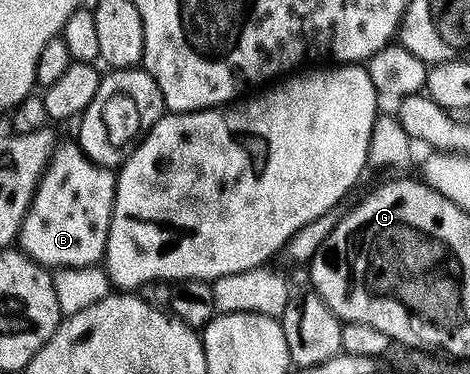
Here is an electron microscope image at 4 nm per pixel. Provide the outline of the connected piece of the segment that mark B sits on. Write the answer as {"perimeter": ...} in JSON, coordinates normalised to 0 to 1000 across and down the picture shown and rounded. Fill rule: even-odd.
{"perimeter":[[[128,377],[91,457],[40,612],[38,666],[83,711],[143,722],[221,698],[245,553],[243,452],[194,433],[166,377]]]}

